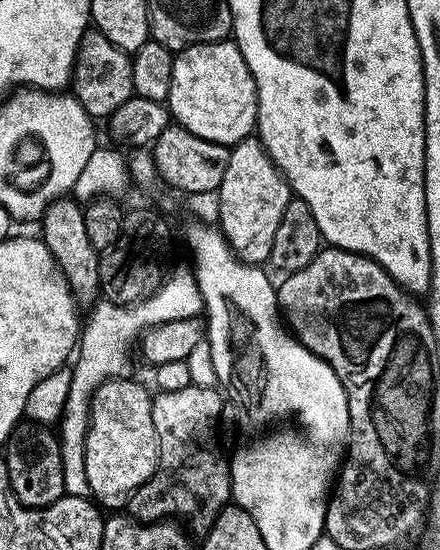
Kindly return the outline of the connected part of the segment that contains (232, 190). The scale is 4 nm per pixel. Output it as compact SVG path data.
M258 138L240 140L231 148L229 166L225 166L225 178L221 178L218 193L220 212L217 215L217 227L227 239L228 246L235 251L240 260L247 264L259 266L270 261L277 225L281 222L281 214L285 214L285 206L289 206L289 202L293 199L293 193L287 185L287 179L279 173L279 167L269 158L263 143Z

